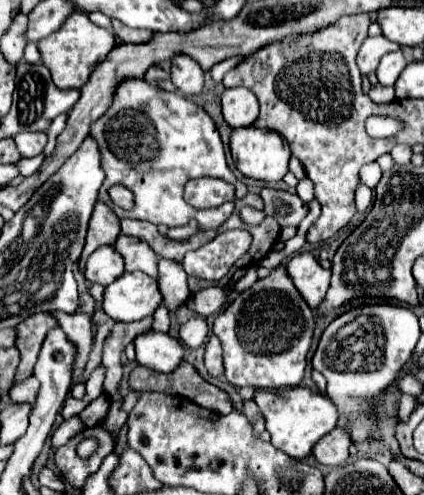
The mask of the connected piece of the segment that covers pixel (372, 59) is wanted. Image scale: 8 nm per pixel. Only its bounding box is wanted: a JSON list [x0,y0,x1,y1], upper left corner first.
[357,35,401,75]

